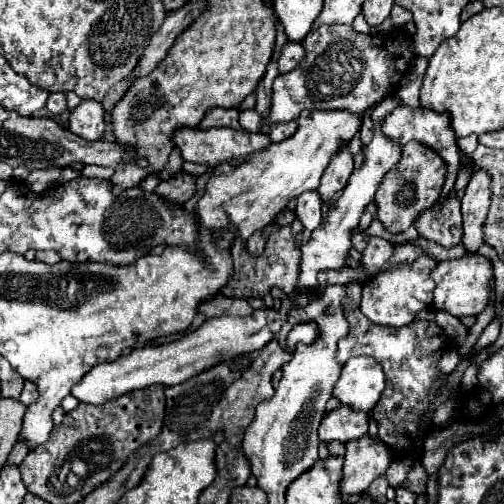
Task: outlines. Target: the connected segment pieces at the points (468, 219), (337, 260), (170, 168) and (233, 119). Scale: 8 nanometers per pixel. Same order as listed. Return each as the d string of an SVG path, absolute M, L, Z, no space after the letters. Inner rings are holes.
M475 170L473 178L465 188L465 196L461 198L461 214L463 214L463 246L469 252L477 252L483 246L483 222L487 218L491 194L489 194L489 176L485 170Z
M375 124L375 136L371 140L369 146L363 148L365 150L365 162L359 170L355 170L345 186L343 196L339 198L339 202L335 204L333 210L329 210L327 216L327 224L319 226L313 234L311 240L307 244L301 246L301 274L299 274L299 282L297 282L297 290L307 288L313 290L317 288L317 272L319 270L329 270L329 268L343 268L345 266L345 256L351 248L351 228L355 228L359 224L359 218L365 210L365 206L373 200L377 186L381 184L383 176L399 162L401 158L401 146L395 146L395 142L387 142L387 138L383 138L383 134L379 134L379 124Z
M175 150L175 152L171 152L169 162L165 164L165 168L163 168L161 172L157 172L157 174L159 174L159 178L161 178L161 180L167 180L167 178L175 176L175 174L181 170L181 166L183 166L183 158L181 158L179 150Z
M213 108L213 110L209 110L205 114L199 128L207 130L207 128L223 128L223 126L227 126L227 128L233 128L233 130L241 130L237 116L239 116L239 110L235 110L235 108Z

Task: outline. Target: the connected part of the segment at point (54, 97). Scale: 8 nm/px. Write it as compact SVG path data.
M57 92L57 94L49 94L45 108L47 108L51 114L61 114L61 112L65 112L65 110L67 110L65 94L63 94L63 92Z

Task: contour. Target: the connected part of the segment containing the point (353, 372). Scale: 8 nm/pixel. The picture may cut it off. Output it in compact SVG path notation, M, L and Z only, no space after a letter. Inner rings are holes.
M351 358L343 364L331 398L357 412L371 412L385 388L381 366L373 358Z

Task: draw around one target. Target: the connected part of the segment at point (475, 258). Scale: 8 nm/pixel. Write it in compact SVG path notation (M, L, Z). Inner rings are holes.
M469 254L465 258L459 260L445 260L439 262L433 272L431 278L435 280L435 298L433 298L433 306L435 310L445 310L449 314L453 314L455 318L463 318L463 316L477 316L485 304L489 302L489 290L491 290L491 278L493 278L493 268L489 258L481 256L481 254Z

